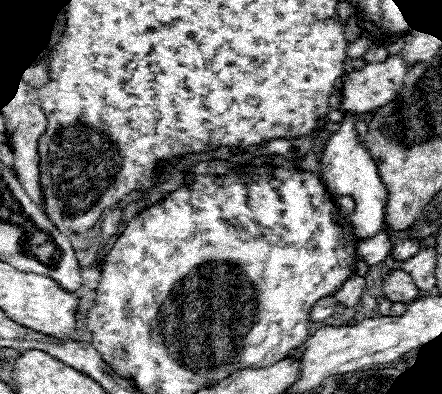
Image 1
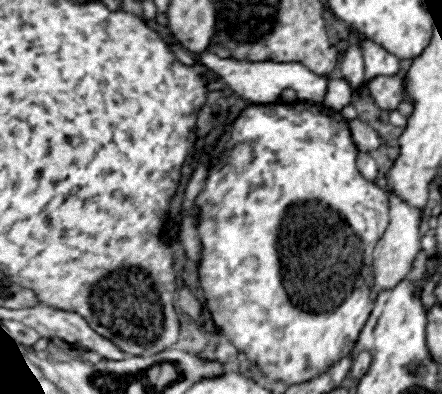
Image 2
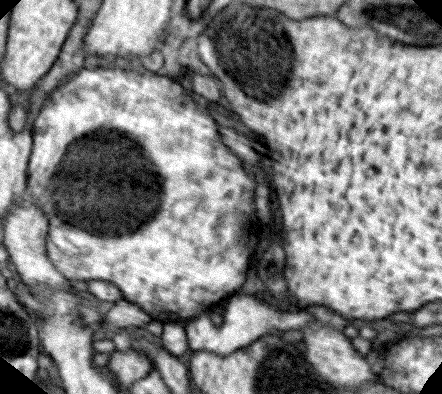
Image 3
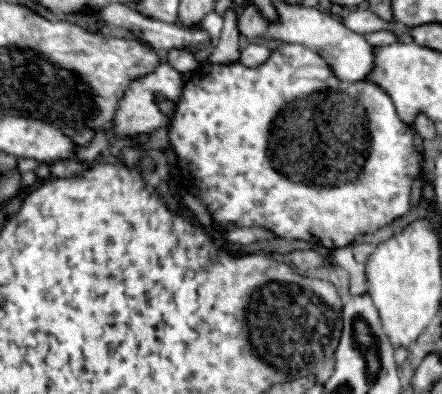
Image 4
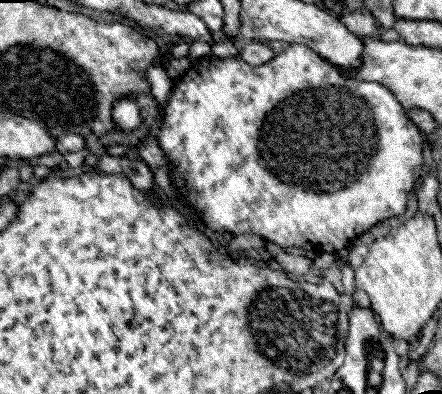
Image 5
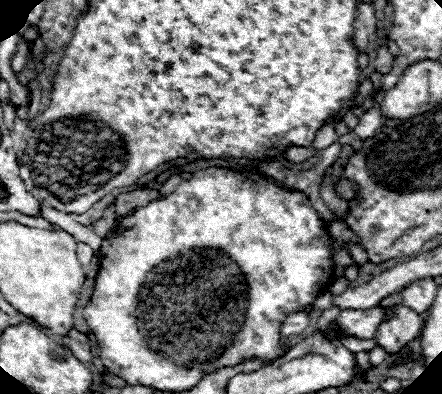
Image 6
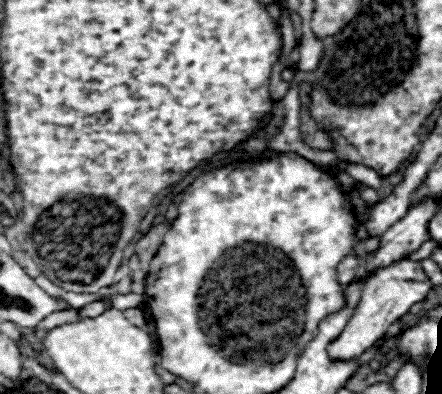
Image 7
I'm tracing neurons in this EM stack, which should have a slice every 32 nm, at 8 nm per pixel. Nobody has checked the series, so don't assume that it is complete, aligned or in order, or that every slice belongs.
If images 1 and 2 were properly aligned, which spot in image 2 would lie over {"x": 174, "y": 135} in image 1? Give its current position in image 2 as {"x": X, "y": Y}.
{"x": 145, "y": 207}

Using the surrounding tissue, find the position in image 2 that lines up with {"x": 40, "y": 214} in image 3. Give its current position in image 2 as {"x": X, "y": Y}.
{"x": 376, "y": 259}

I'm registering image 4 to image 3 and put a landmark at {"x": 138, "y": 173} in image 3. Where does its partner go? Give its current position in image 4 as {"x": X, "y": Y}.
{"x": 303, "y": 167}

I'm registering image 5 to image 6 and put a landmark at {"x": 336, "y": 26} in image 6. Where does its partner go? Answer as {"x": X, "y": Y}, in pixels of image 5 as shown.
{"x": 19, "y": 238}

